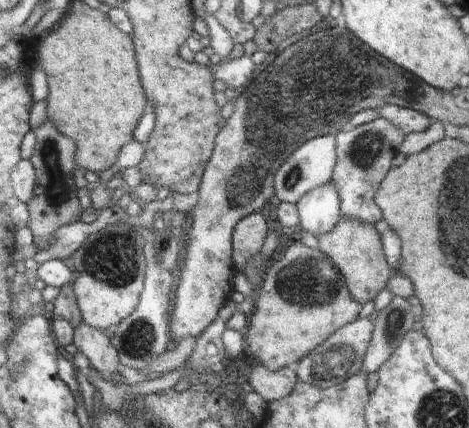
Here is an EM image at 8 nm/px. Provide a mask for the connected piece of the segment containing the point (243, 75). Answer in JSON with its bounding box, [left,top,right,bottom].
[210,56,255,89]

